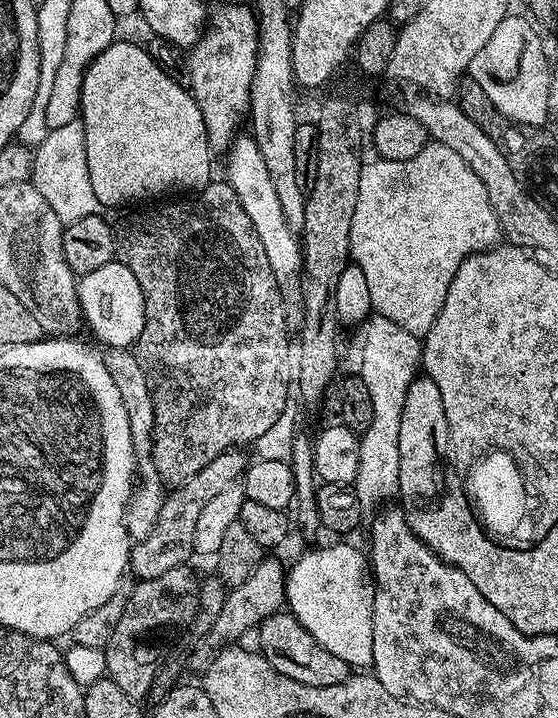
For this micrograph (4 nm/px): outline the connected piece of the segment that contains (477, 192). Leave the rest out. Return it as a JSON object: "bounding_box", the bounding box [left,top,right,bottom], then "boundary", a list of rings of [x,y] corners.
{"bounding_box":[350,142,500,338],"boundary":[[[429,142],[424,144],[418,150],[418,154],[414,154],[412,158],[405,160],[372,158],[369,164],[367,161],[361,167],[354,218],[350,222],[350,260],[353,265],[362,270],[362,274],[366,274],[366,286],[370,286],[370,302],[375,315],[390,318],[390,322],[402,326],[402,330],[410,330],[410,334],[421,338],[427,336],[430,326],[434,326],[434,322],[442,310],[442,302],[446,302],[446,290],[460,263],[476,249],[495,241],[492,239],[498,236],[499,232],[500,223],[496,221],[496,215],[490,206],[490,198],[486,194],[486,188],[482,186],[482,180],[470,170],[470,166],[466,166],[466,162],[462,158],[458,158],[458,154],[454,154],[454,150],[450,150],[450,146]]]}

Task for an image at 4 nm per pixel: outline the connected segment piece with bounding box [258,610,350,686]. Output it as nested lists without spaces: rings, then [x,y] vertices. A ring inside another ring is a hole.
[[[281,610],[272,616],[264,617],[258,625],[259,632],[259,651],[264,659],[271,662],[274,670],[286,674],[286,678],[294,678],[296,682],[308,686],[336,686],[348,679],[348,664],[342,662],[342,658],[334,658],[334,654],[330,654],[326,646],[317,642],[291,611]]]

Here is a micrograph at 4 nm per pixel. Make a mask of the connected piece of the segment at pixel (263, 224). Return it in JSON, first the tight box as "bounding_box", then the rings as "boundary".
{"bounding_box":[227,142,302,273],"boundary":[[[240,142],[231,149],[232,161],[228,164],[227,183],[238,194],[250,220],[254,222],[260,231],[262,246],[266,246],[266,258],[270,258],[270,266],[275,272],[288,270],[293,273],[302,264],[302,244],[299,239],[293,237],[290,226],[285,224],[282,206],[278,206],[278,194],[274,194],[274,186],[266,174],[266,164],[262,162],[262,156],[256,154],[256,149]]]}

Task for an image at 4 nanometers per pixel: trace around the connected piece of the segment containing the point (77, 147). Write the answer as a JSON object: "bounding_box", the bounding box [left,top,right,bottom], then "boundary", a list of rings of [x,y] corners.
{"bounding_box":[30,122,101,222],"boundary":[[[73,122],[59,129],[58,134],[48,134],[36,154],[36,162],[30,176],[31,184],[53,206],[64,222],[95,216],[101,211],[98,194],[90,182],[90,170],[86,160],[83,123]]]}

